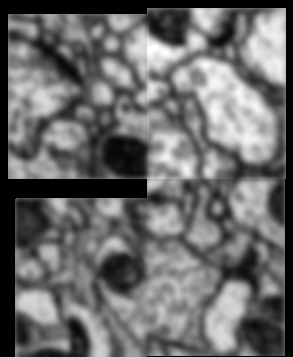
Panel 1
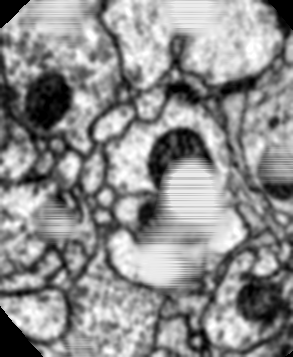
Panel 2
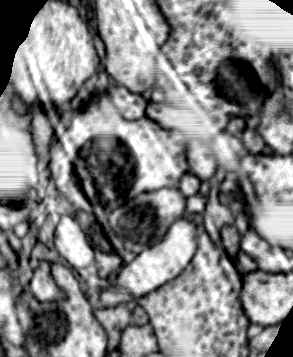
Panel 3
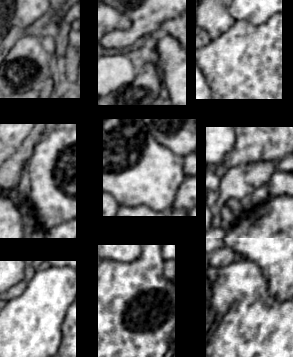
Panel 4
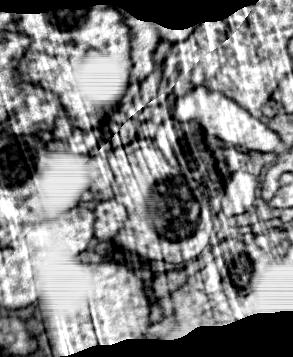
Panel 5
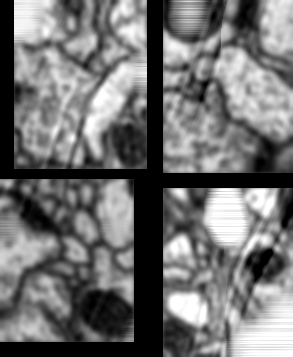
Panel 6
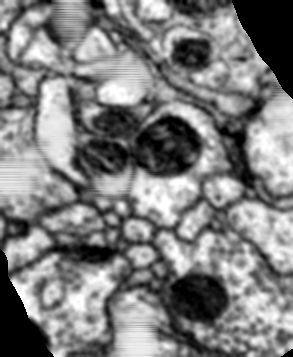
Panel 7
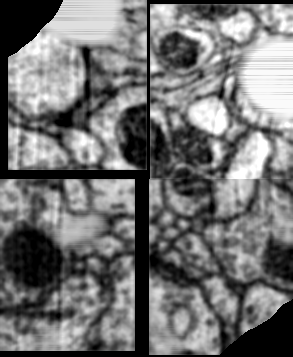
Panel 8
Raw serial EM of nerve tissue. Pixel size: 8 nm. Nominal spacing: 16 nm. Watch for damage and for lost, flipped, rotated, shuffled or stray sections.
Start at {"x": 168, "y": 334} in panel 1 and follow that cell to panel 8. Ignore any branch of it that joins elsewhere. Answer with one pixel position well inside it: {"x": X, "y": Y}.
{"x": 282, "y": 243}

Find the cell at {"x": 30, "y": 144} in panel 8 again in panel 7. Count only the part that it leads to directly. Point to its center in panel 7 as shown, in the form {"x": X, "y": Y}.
{"x": 292, "y": 242}

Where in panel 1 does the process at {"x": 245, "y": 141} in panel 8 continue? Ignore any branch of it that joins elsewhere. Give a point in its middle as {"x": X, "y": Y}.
{"x": 223, "y": 317}

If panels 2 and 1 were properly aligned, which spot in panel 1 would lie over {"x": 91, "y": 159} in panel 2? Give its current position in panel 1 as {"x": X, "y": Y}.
{"x": 122, "y": 83}

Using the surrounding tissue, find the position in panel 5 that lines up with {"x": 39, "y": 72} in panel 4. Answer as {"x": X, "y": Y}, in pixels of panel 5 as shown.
{"x": 238, "y": 253}

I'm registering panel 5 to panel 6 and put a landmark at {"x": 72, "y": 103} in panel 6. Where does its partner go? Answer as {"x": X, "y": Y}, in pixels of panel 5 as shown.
{"x": 229, "y": 82}

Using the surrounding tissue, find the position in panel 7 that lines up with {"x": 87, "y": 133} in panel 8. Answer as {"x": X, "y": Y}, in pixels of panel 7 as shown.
{"x": 224, "y": 176}

